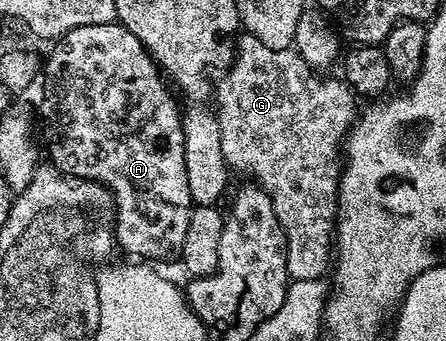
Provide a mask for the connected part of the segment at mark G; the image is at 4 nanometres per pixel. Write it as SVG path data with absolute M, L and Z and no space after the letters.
M245 33L243 37L241 42L235 43L232 64L225 73L228 75L214 86L222 156L229 171L249 174L252 177L249 179L270 196L286 236L289 279L298 282L323 279L327 270L329 273L334 258L342 151L348 131L358 117L358 98L352 87L339 77L319 78L321 75L295 49L275 51L266 48L250 33Z

